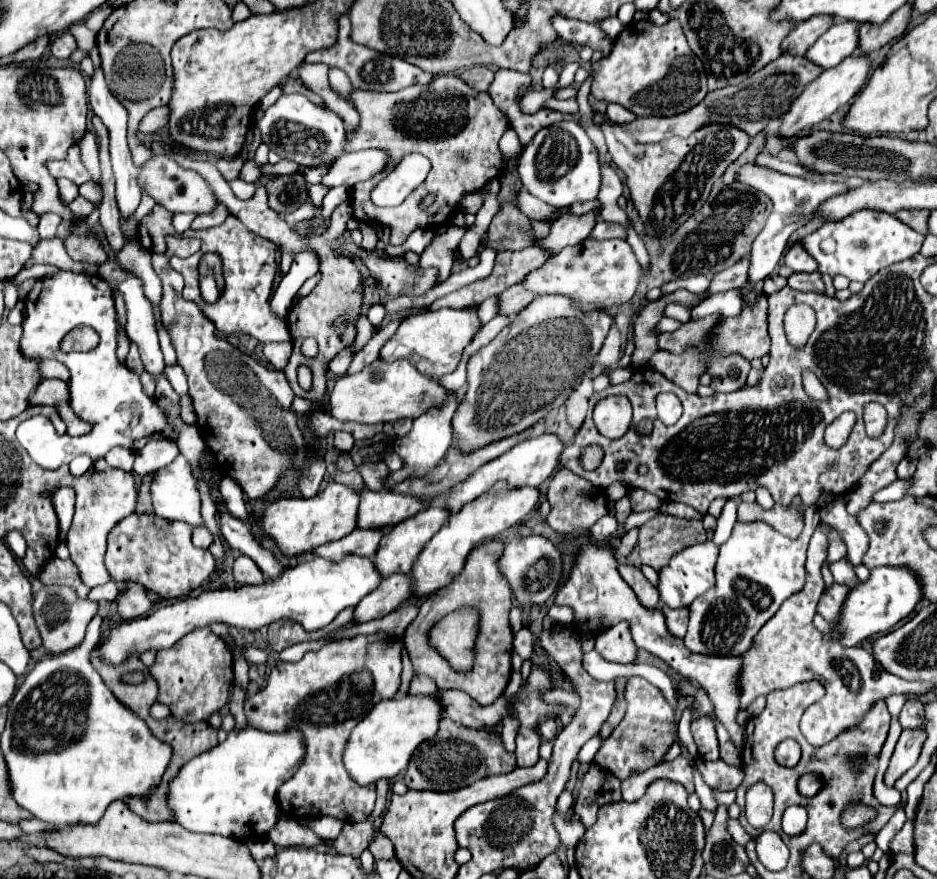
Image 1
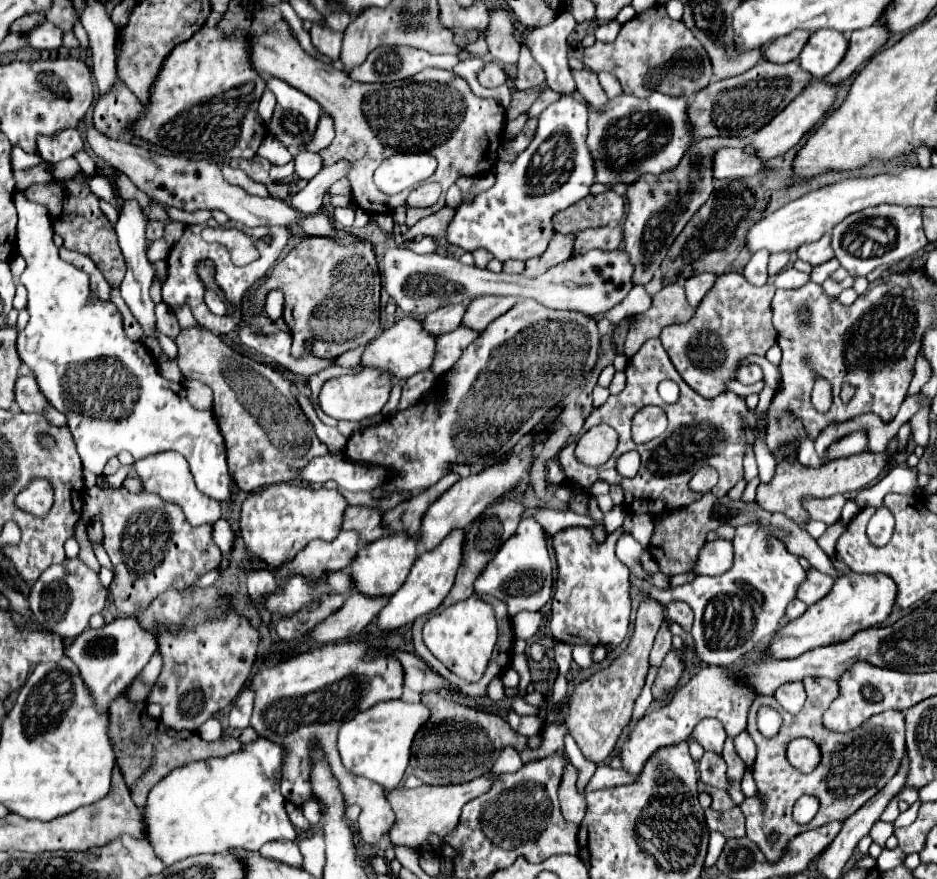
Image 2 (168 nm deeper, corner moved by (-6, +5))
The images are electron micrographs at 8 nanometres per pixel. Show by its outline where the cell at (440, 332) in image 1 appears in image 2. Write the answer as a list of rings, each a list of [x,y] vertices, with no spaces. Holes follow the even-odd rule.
[[[402,317],[400,321],[396,321],[396,325],[392,325],[390,329],[382,331],[374,343],[370,341],[366,347],[366,353],[362,357],[362,365],[366,367],[380,367],[390,371],[396,379],[408,379],[420,371],[428,371],[434,363],[436,357],[436,339],[438,335],[426,333],[422,329],[422,321],[414,319],[414,317]]]

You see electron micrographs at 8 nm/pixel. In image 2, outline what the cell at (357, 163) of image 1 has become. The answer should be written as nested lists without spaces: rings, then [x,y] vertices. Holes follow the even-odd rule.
[[[336,161],[334,165],[328,165],[324,167],[302,191],[298,191],[290,203],[292,207],[296,207],[302,215],[312,215],[316,213],[322,203],[324,203],[324,195],[330,191],[330,187],[346,177],[346,173],[350,171],[350,161]]]

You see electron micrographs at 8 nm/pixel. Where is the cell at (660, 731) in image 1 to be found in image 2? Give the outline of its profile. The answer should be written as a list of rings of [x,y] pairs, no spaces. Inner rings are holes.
[[[672,649],[666,657],[664,657],[664,663],[656,675],[656,681],[652,685],[652,695],[654,695],[654,703],[666,703],[670,691],[678,685],[680,681],[680,675],[682,675],[682,669],[684,669],[684,663],[680,659],[680,655]]]

